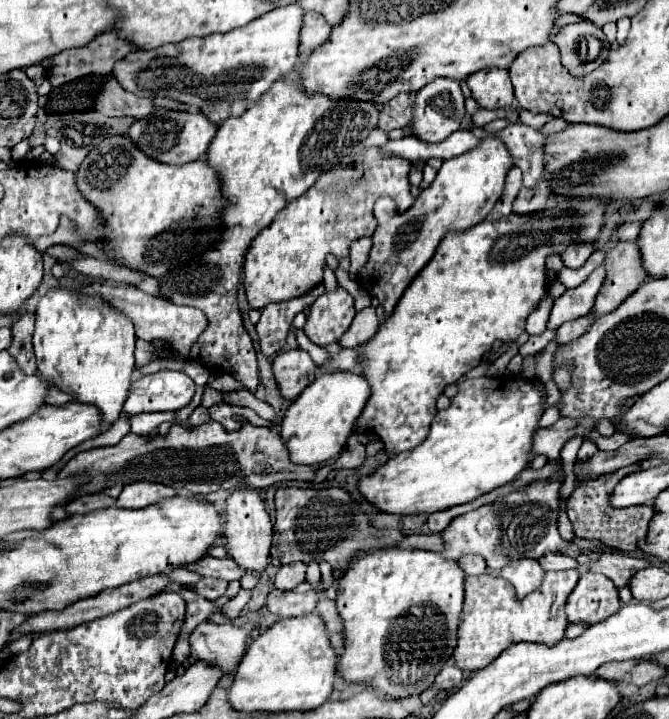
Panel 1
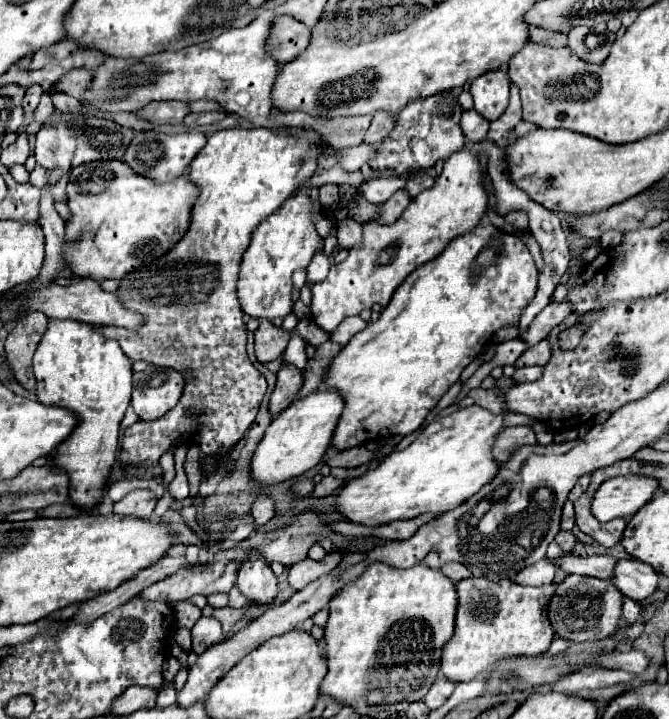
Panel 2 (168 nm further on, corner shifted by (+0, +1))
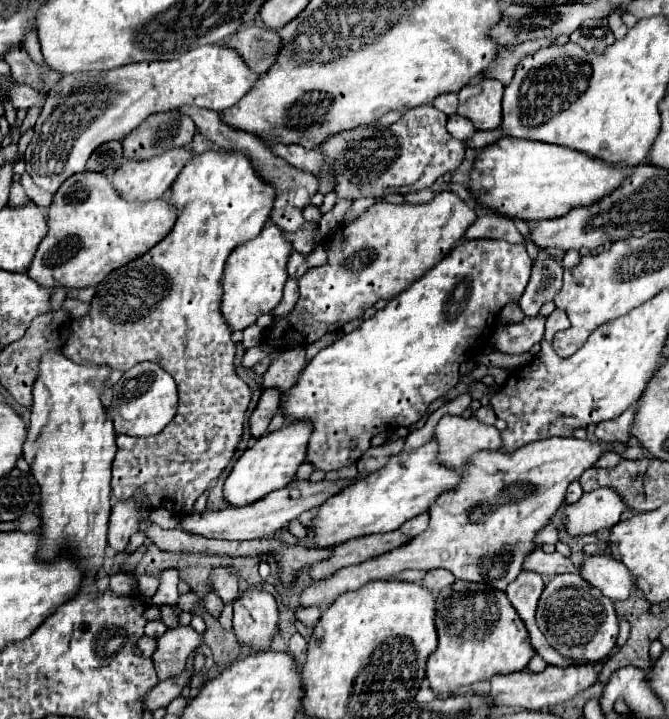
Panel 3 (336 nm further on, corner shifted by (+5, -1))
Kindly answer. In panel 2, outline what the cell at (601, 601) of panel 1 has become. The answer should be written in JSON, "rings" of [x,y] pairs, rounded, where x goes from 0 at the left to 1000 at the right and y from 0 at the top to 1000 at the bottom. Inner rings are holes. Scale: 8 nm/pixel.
{"rings":[[[851,798],[830,821],[824,840],[818,843],[818,854],[830,885],[839,885],[854,893],[892,893],[913,885],[913,879],[925,873],[928,840],[931,826],[922,818],[916,818],[910,807]]]}

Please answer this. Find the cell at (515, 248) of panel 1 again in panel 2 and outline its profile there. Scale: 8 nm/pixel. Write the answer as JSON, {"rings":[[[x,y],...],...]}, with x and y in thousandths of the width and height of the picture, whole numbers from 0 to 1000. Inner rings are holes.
{"rings":[[[731,312],[731,314],[713,314],[710,320],[704,320],[704,323],[692,325],[692,328],[683,328],[680,334],[674,334],[674,339],[659,350],[659,356],[653,356],[650,362],[626,370],[620,378],[614,378],[614,384],[590,403],[584,420],[572,428],[567,445],[564,448],[552,448],[546,453],[546,459],[540,459],[537,465],[531,465],[510,484],[510,490],[498,498],[498,503],[492,506],[492,515],[489,515],[486,526],[483,526],[483,534],[486,534],[489,542],[507,545],[507,551],[516,559],[516,567],[513,567],[513,573],[507,579],[507,587],[501,592],[501,601],[498,601],[495,620],[504,623],[504,626],[522,626],[522,623],[549,618],[549,606],[561,606],[561,609],[578,609],[578,606],[590,606],[590,604],[608,606],[608,604],[620,601],[623,595],[629,595],[629,590],[635,587],[638,576],[650,567],[650,562],[659,556],[659,551],[686,529],[692,512],[698,506],[704,506],[719,492],[719,487],[722,487],[725,478],[734,476],[737,465],[752,451],[770,451],[770,448],[776,448],[776,439],[785,431],[785,426],[794,420],[794,414],[800,412],[800,403],[803,403],[803,370],[800,370],[800,362],[797,362],[794,350],[788,348],[788,342],[770,325],[749,323],[737,312]]]}

